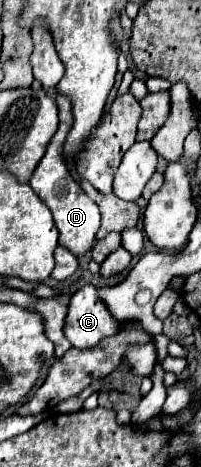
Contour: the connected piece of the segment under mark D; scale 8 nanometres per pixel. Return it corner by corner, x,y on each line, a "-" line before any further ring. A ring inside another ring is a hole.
56,95
56,103
58,103
58,109
60,109
60,127
58,127
56,135
52,137
46,155
38,163
36,171
32,173
30,187
46,203
46,207
52,211
56,229
60,231
58,243
62,247
66,247
72,255
80,257
80,255
86,255
88,251
92,251
92,247
96,243
96,233
98,233
98,227
100,227
100,211
88,199
88,195
82,191
82,187
72,179
72,175
66,167
66,161
62,159
62,143
66,139
68,129
72,127
72,113
70,113
70,101
64,99
64,95

